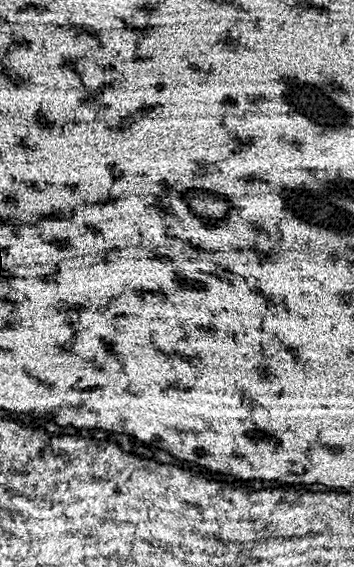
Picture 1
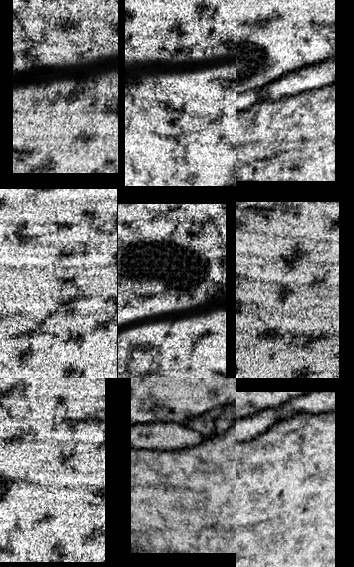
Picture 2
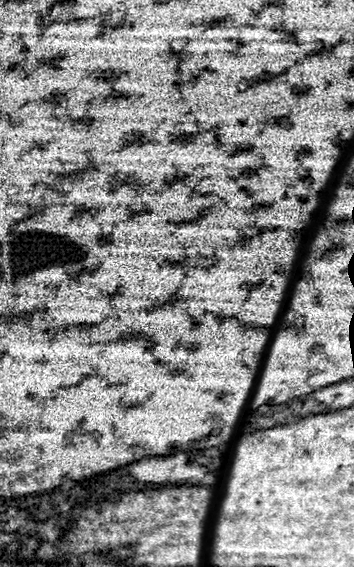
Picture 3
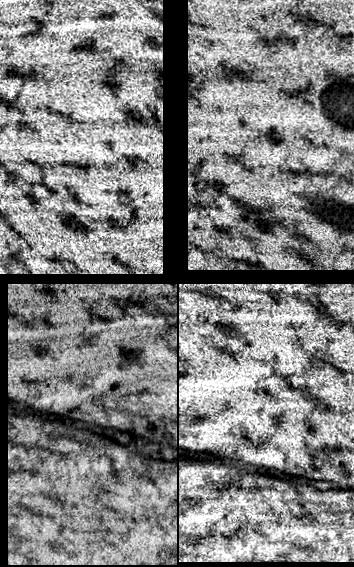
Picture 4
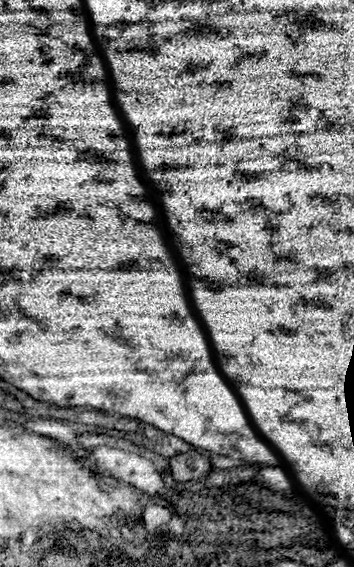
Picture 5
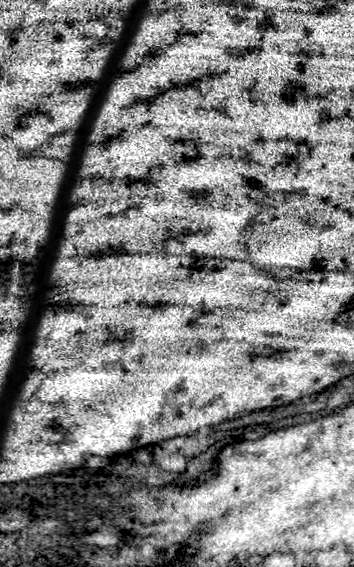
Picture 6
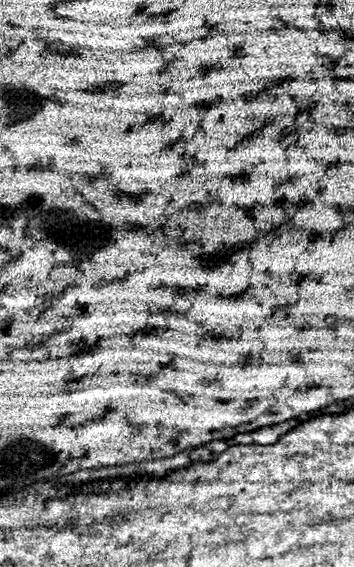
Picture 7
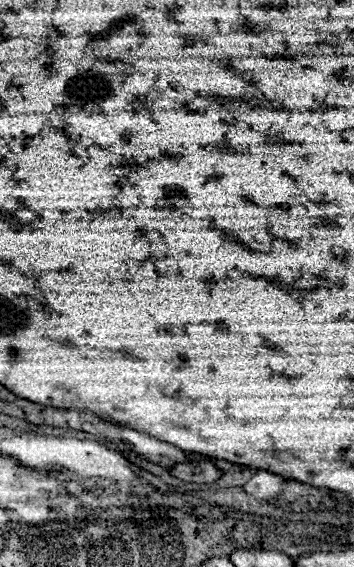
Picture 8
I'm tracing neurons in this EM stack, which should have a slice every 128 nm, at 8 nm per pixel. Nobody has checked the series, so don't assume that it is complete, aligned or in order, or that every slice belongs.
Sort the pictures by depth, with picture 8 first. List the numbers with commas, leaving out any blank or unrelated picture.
8, 5, 6, 3, 2, 7, 4, 1

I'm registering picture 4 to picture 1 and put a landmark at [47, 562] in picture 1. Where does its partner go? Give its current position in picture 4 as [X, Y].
[51, 553]

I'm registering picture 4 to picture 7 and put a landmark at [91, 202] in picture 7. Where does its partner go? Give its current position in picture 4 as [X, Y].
[273, 196]

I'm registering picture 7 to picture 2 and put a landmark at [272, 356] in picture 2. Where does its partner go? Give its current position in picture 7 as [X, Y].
[181, 136]

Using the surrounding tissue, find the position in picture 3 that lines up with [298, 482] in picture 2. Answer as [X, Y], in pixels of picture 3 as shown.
[308, 478]

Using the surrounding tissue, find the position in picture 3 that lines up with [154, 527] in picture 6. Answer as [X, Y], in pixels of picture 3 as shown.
[176, 535]

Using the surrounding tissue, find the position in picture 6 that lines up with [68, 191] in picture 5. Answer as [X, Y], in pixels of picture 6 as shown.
[283, 200]

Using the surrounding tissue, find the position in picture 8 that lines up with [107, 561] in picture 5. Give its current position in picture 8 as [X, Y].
[99, 560]

